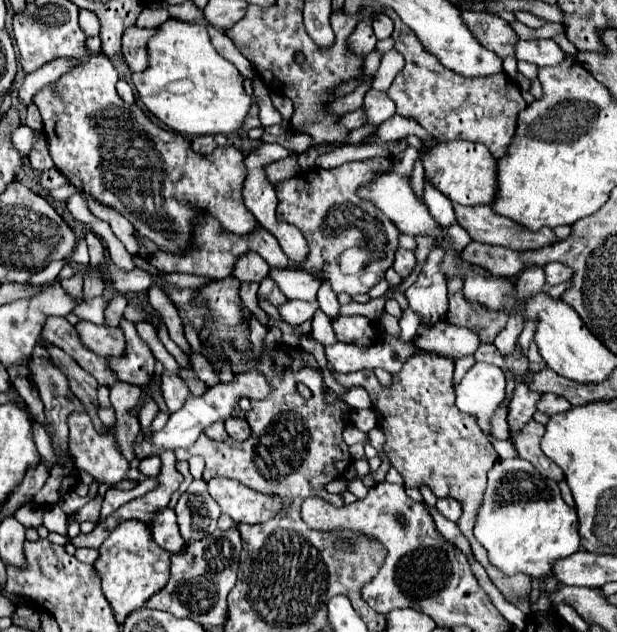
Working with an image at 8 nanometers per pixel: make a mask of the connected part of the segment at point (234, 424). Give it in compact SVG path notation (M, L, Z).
M228 418L226 420L226 432L230 438L234 438L238 442L250 438L250 426L244 418Z

